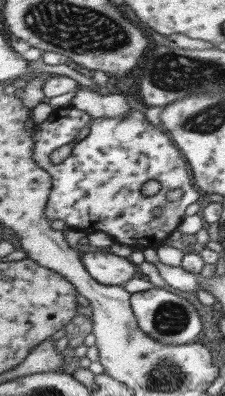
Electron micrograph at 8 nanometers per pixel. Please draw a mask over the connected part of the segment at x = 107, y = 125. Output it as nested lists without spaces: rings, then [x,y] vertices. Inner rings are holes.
[[[71,105],[52,110],[50,116],[33,128],[34,158],[39,167],[46,169],[54,177],[54,188],[50,200],[47,202],[46,217],[48,219],[62,219],[66,227],[84,232],[102,231],[111,236],[115,242],[130,247],[155,247],[155,243],[163,241],[181,221],[185,207],[197,201],[197,191],[191,191],[191,183],[187,179],[185,161],[179,151],[173,147],[169,137],[161,133],[155,125],[145,118],[143,113],[131,110],[126,118],[95,118],[82,109]],[[73,145],[72,151],[59,164],[51,162],[51,153]],[[145,181],[157,181],[160,190],[152,196],[143,196],[139,188]],[[179,188],[183,191],[177,202],[167,202],[165,193],[170,189]],[[161,205],[161,214],[157,218],[151,216],[153,207]]]

